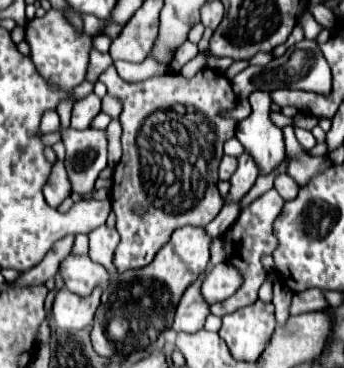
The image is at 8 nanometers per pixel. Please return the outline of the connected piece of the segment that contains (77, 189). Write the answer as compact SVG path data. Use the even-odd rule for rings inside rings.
M47 111L43 113L43 119L41 119L41 133L59 133L61 135L61 141L65 143L65 169L67 169L67 175L71 179L71 189L73 193L77 195L85 195L93 189L93 183L95 179L99 177L101 169L105 169L107 165L107 139L105 139L105 131L95 131L95 129L85 129L85 131L77 131L77 129L63 129L61 123L59 123L59 115L57 111Z

